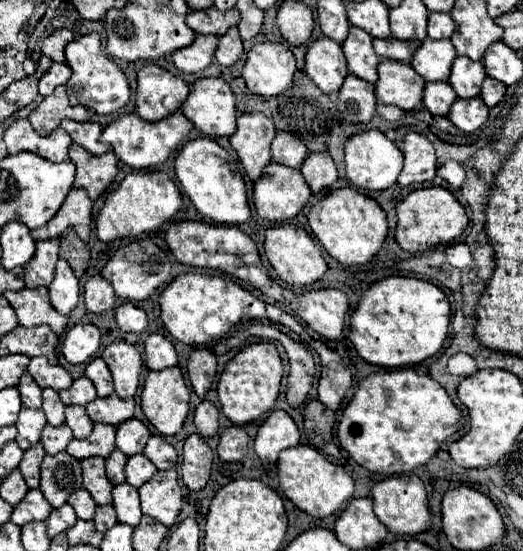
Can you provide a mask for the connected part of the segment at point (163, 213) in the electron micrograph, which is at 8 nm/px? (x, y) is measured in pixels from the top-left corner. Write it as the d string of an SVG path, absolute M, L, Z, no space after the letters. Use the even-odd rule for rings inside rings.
M161 171L129 173L113 191L107 193L105 203L95 221L95 233L101 241L109 243L121 237L137 237L147 231L159 229L181 207L181 193L177 185Z

